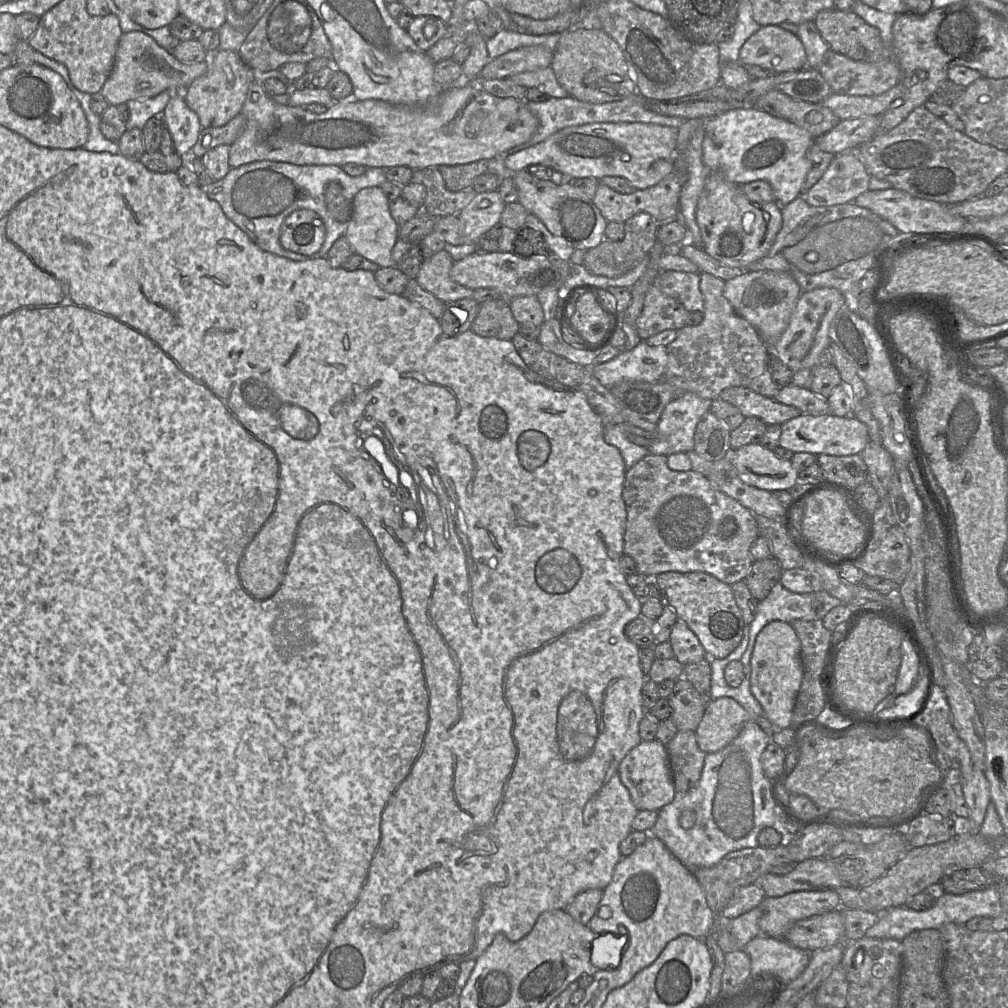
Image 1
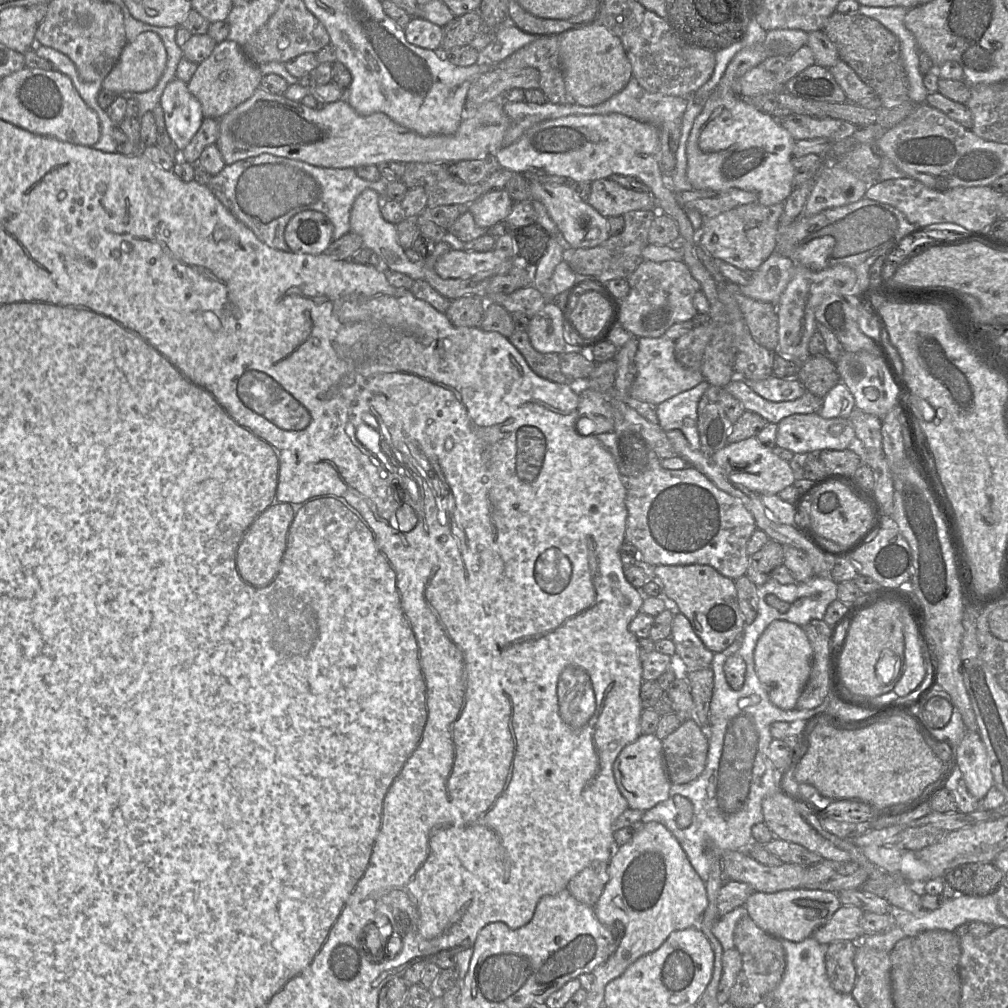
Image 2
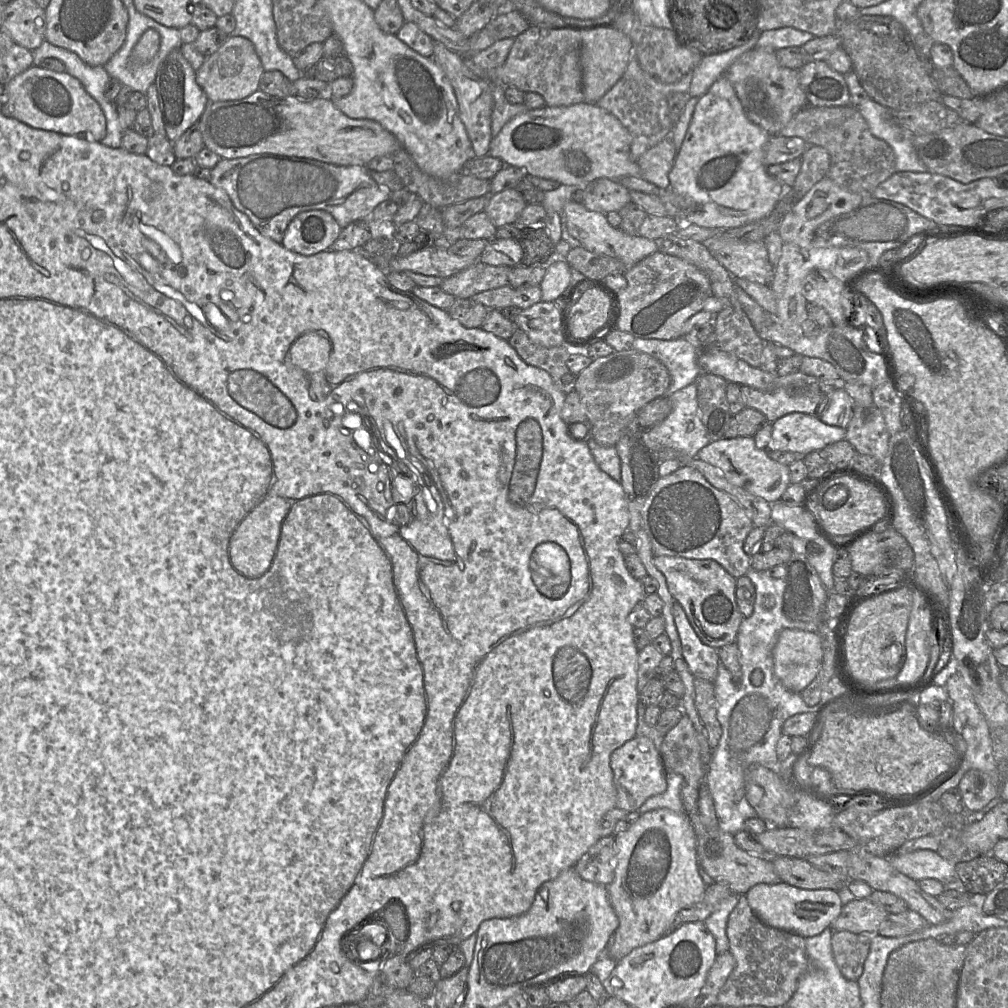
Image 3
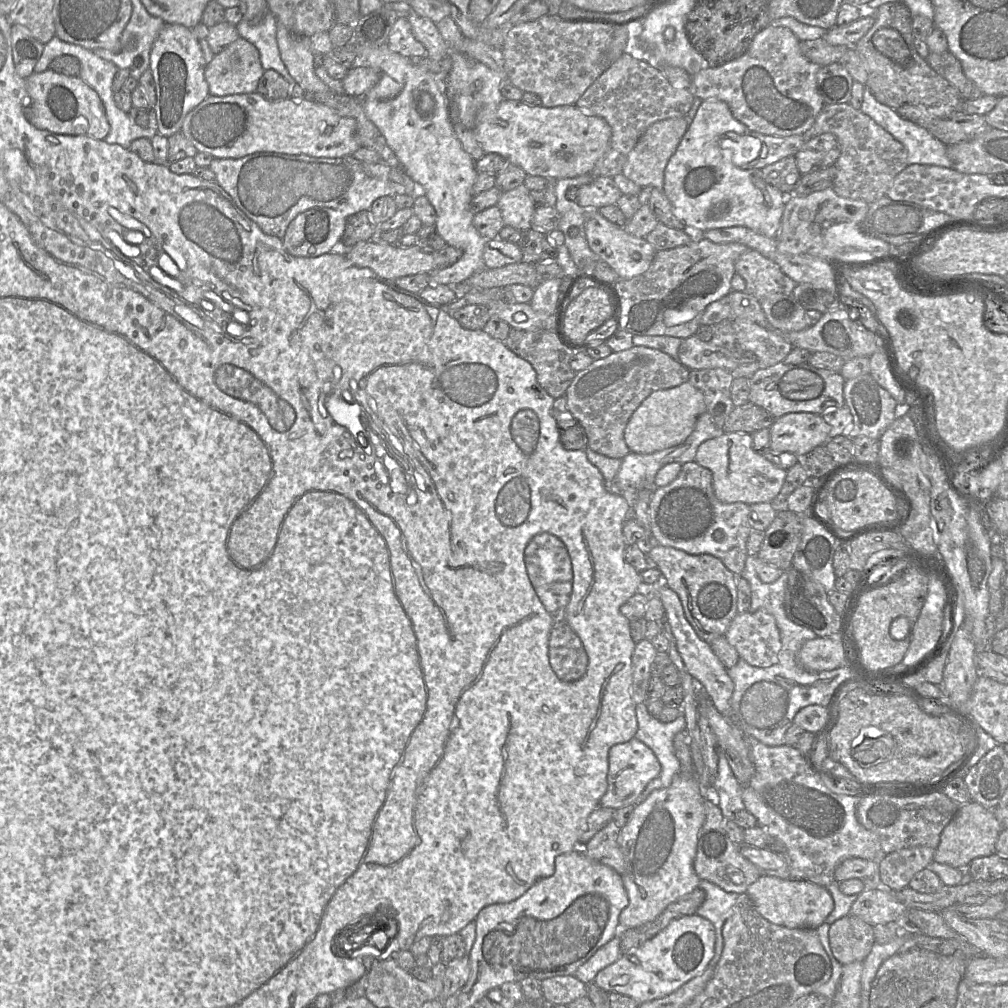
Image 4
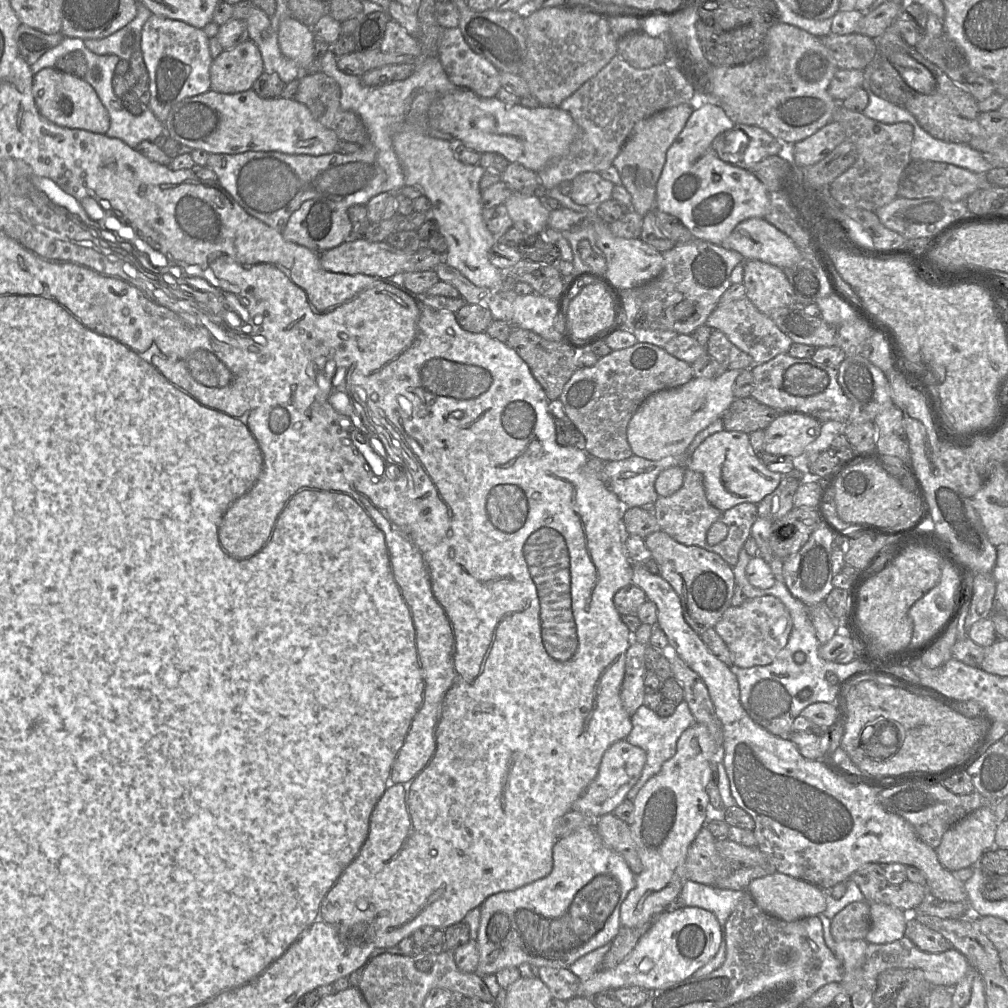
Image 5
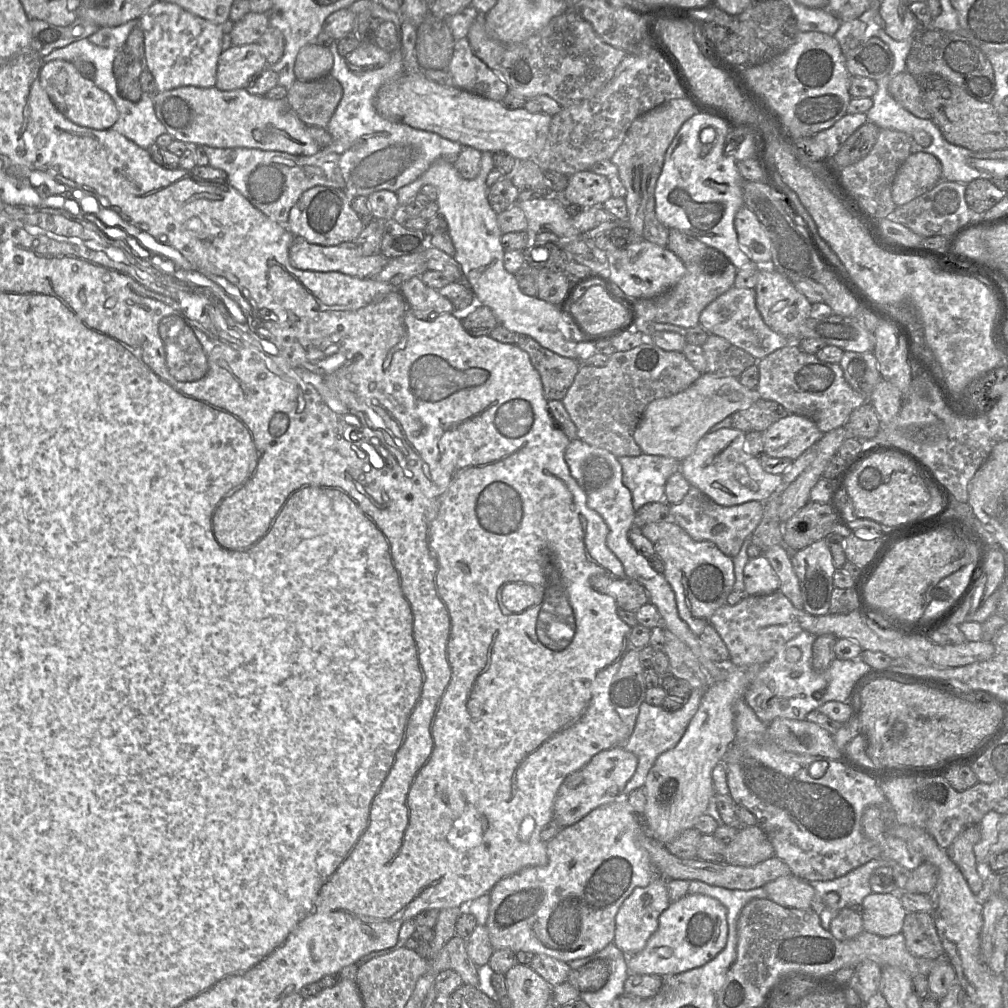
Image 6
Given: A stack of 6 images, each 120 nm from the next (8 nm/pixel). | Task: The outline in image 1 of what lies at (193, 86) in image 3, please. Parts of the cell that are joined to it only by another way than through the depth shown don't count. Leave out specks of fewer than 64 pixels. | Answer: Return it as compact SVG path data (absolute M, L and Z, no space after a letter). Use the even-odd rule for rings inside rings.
M176 93L170 98L167 106L161 114L161 118L172 135L178 153L182 157L190 157L191 150L197 142L198 135L202 128L198 115L188 107L182 94Z

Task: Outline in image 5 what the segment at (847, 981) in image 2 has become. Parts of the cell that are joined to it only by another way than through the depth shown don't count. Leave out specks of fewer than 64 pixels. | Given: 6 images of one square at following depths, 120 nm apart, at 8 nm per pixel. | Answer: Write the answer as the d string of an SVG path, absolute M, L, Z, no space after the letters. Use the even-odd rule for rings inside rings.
M867 901L852 902L831 921L831 935L836 942L865 939L871 926Z

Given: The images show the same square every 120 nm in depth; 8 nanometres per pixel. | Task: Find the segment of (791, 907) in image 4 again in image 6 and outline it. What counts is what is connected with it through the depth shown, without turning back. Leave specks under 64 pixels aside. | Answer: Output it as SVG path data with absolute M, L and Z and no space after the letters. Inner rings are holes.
M792 874L768 882L763 888L769 900L786 908L811 909L815 898L815 890L808 881Z

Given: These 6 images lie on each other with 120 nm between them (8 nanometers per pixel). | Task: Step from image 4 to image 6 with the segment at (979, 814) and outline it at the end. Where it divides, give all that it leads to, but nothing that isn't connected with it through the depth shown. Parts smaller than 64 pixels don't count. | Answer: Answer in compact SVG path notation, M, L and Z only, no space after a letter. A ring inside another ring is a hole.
M979 824L971 825L957 836L946 849L948 856L959 868L971 891L976 896L982 889L982 881L977 872L974 854L974 846L980 838Z

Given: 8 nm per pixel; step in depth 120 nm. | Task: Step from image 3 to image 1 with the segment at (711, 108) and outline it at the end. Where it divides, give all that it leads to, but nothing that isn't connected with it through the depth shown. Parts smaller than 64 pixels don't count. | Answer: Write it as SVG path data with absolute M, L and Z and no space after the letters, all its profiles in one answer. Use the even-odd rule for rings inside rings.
M767 25L745 41L738 62L742 65L758 65L772 73L783 73L807 67L807 56L796 34L779 25ZM736 108L704 121L702 143L703 162L711 172L720 173L727 181L742 185L755 180L765 180L771 185L775 201L786 205L800 196L810 170L807 152L814 144L813 136L804 128L756 108Z

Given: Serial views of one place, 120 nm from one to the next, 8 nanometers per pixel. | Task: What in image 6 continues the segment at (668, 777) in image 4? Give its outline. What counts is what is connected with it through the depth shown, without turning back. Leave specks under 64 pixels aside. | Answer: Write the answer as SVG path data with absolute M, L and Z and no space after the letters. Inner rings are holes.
M689 688L688 695L681 700L680 708L674 712L666 712L661 707L649 705L646 702L640 705L633 730L624 743L621 744L627 751L632 752L638 760L633 776L625 785L623 797L629 795L633 790L644 786L646 776L656 759L664 752L675 747L683 736L690 720L699 707L700 701L701 693L699 691L691 691Z

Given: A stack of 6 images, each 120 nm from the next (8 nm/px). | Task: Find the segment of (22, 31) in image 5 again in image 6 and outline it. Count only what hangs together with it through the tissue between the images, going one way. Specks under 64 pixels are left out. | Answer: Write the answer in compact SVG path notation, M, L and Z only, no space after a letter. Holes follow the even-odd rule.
M79 17L68 26L55 26L36 19L30 20L30 26L32 48L41 58L55 49L88 38L99 29L94 23Z

